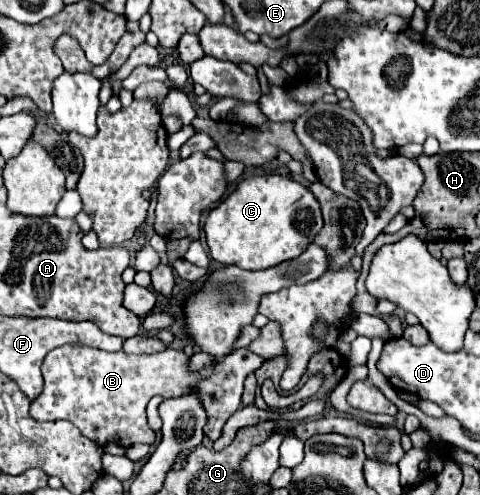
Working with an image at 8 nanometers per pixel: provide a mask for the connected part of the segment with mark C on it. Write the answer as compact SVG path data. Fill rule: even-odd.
M251 176L215 206L205 222L207 246L219 264L235 264L245 270L263 270L297 258L321 230L321 206L311 190L289 176Z

